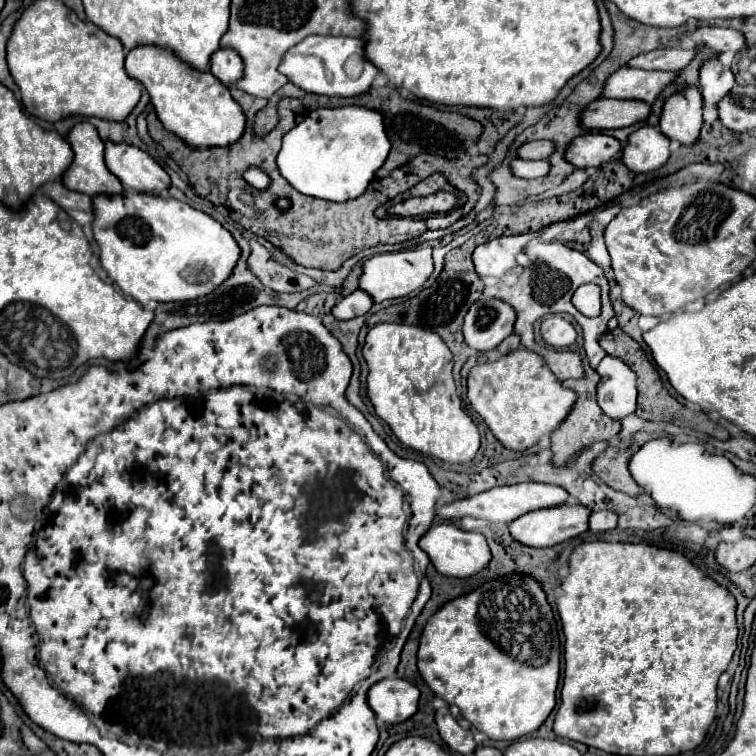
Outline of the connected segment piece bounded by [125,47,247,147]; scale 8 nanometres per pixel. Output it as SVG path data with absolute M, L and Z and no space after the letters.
M137 47L125 59L127 75L147 89L163 127L191 147L227 147L239 141L245 133L247 119L241 113L241 105L231 97L229 87L211 73L189 69L171 55L159 47Z

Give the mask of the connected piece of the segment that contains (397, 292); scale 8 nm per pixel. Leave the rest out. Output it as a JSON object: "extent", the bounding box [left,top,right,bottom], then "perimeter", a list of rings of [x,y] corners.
{"extent":[359,247,433,303],"perimeter":[[[419,247],[419,249],[405,249],[405,251],[397,251],[397,253],[381,253],[371,257],[365,267],[363,267],[363,275],[359,279],[359,289],[367,291],[375,303],[387,301],[387,299],[397,299],[397,297],[405,297],[411,291],[419,289],[429,275],[433,273],[433,259],[431,259],[431,247]]]}

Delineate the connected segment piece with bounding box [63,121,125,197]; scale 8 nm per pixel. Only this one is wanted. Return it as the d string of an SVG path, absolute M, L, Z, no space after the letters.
M87 121L77 123L71 131L69 131L69 145L75 153L73 165L67 169L65 177L63 177L63 185L71 191L79 191L79 193L87 193L89 197L95 195L123 195L125 189L119 183L119 179L107 169L105 165L105 143L101 141L101 137L97 135L95 127Z

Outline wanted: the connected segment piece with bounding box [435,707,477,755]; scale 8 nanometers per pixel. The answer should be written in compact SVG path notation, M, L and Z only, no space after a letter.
M439 709L435 713L435 723L437 723L437 729L441 733L441 739L445 741L445 745L453 751L453 753L459 753L459 755L471 755L477 747L475 739L473 739L473 733L469 729L463 729L459 727L459 723L451 717L449 709Z

